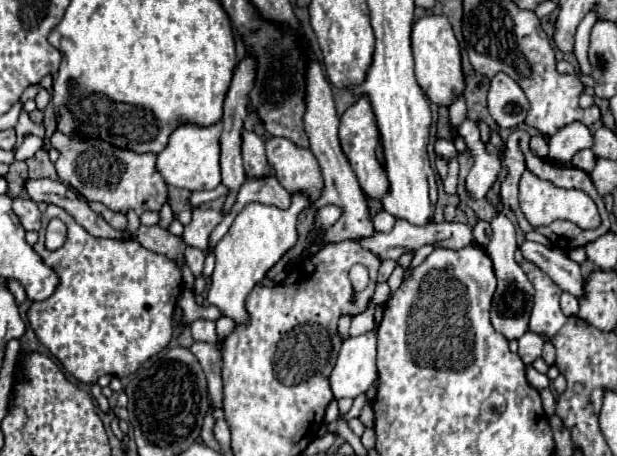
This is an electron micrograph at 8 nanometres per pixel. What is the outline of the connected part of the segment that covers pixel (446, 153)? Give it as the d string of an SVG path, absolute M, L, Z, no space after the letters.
M437 140L435 142L435 152L441 154L445 160L449 160L449 158L453 158L457 154L457 150L455 150L451 140Z

